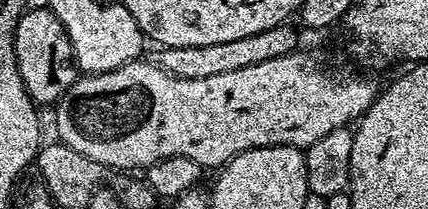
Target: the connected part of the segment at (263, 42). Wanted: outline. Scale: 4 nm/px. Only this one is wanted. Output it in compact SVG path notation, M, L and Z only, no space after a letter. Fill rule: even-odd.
M285 23L278 27L270 27L270 31L258 31L258 35L246 35L246 39L234 39L230 43L210 43L210 47L160 47L155 50L157 53L154 61L167 73L173 73L182 79L206 79L206 75L242 71L242 67L254 67L266 59L278 59L287 53L297 52L297 26L293 25Z

